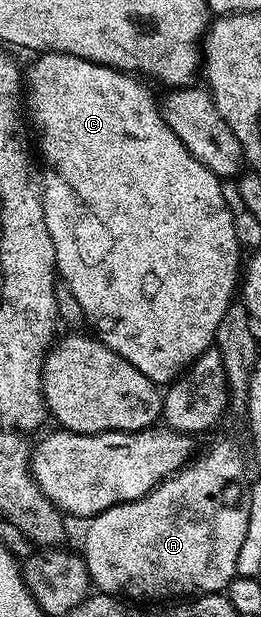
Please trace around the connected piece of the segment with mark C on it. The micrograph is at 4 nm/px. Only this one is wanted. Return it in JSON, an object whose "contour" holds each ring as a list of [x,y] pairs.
{"contour":[[[44,52],[37,58],[40,59],[26,70],[26,114],[34,134],[36,129],[36,134],[40,137],[38,158],[42,163],[46,228],[50,232],[50,240],[54,240],[54,256],[59,277],[70,288],[70,292],[74,292],[78,304],[82,304],[85,319],[93,326],[91,329],[100,341],[105,342],[114,352],[118,352],[122,360],[130,360],[130,364],[134,364],[134,368],[138,368],[142,376],[157,384],[171,384],[187,371],[198,356],[202,356],[202,352],[213,349],[218,324],[222,324],[222,316],[226,316],[234,301],[232,293],[235,290],[237,293],[238,279],[242,274],[240,238],[236,235],[238,222],[222,196],[221,179],[217,178],[214,172],[210,172],[206,164],[199,162],[184,147],[182,140],[174,136],[174,132],[170,132],[158,105],[158,98],[140,83],[143,81],[139,77],[69,54]]]}

